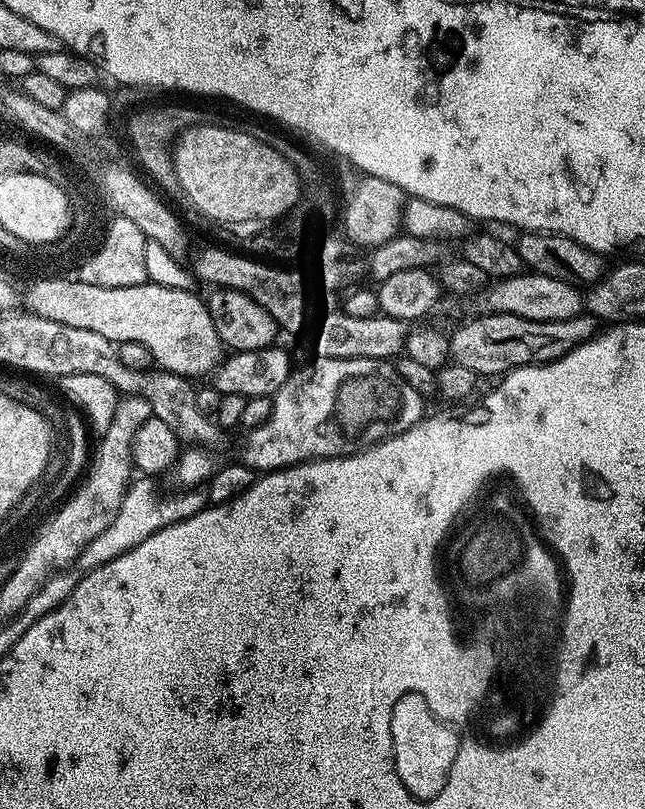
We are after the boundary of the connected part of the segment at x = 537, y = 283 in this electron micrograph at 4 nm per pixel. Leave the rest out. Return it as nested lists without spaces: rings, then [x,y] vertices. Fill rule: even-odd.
[[[525,270],[518,276],[505,276],[491,281],[479,293],[478,301],[485,313],[501,312],[518,314],[518,318],[530,318],[534,322],[562,322],[581,315],[586,308],[586,296],[575,283],[550,278],[541,272]]]

